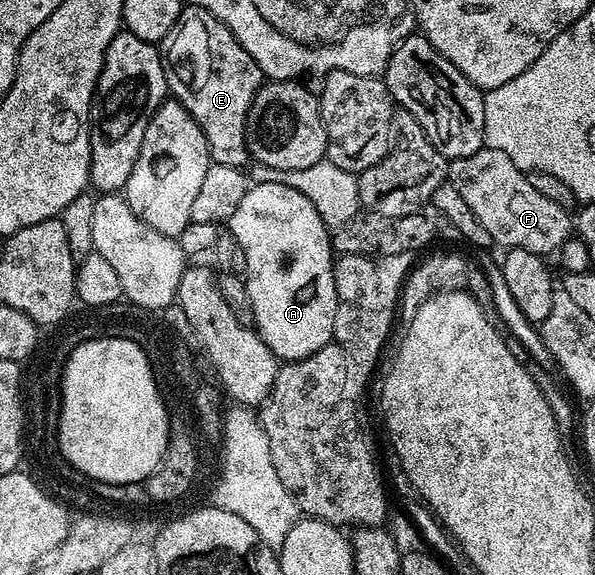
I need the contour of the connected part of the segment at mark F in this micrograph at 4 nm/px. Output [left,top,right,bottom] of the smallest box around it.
[448,149,571,257]

